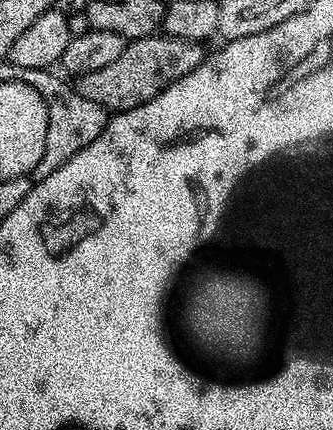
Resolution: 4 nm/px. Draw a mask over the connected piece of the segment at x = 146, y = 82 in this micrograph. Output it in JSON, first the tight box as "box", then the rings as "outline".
{"box":[77,32,205,112],"outline":[[[156,32],[150,38],[136,38],[128,41],[127,47],[105,68],[97,72],[85,72],[78,75],[77,89],[85,100],[101,104],[108,112],[132,110],[149,100],[153,100],[169,84],[189,76],[205,57],[205,46],[202,42],[169,38],[162,32]]]}

